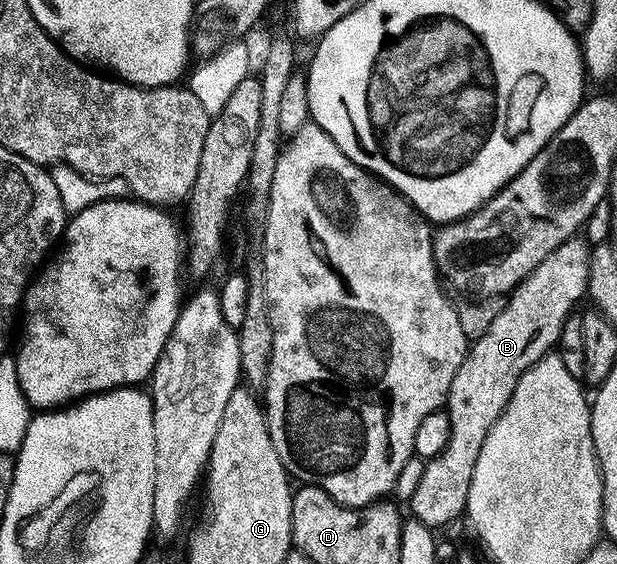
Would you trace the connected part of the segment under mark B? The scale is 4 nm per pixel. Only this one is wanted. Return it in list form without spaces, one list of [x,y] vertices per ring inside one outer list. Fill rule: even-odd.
[[[580,237],[567,239],[565,243],[558,245],[558,249],[554,249],[554,253],[550,253],[550,257],[546,257],[546,261],[542,261],[542,265],[538,265],[538,269],[527,275],[507,296],[494,321],[490,321],[490,329],[486,329],[482,337],[471,340],[468,352],[464,354],[462,365],[458,373],[454,373],[454,381],[448,390],[448,443],[433,459],[425,462],[422,481],[418,481],[418,489],[414,489],[414,497],[410,501],[411,518],[424,523],[428,528],[438,529],[465,514],[474,465],[478,465],[478,453],[482,453],[482,445],[486,445],[490,429],[494,429],[498,417],[502,417],[522,373],[526,373],[526,369],[533,367],[559,344],[562,329],[574,314],[575,307],[572,306],[588,294],[589,250],[589,244]]]

